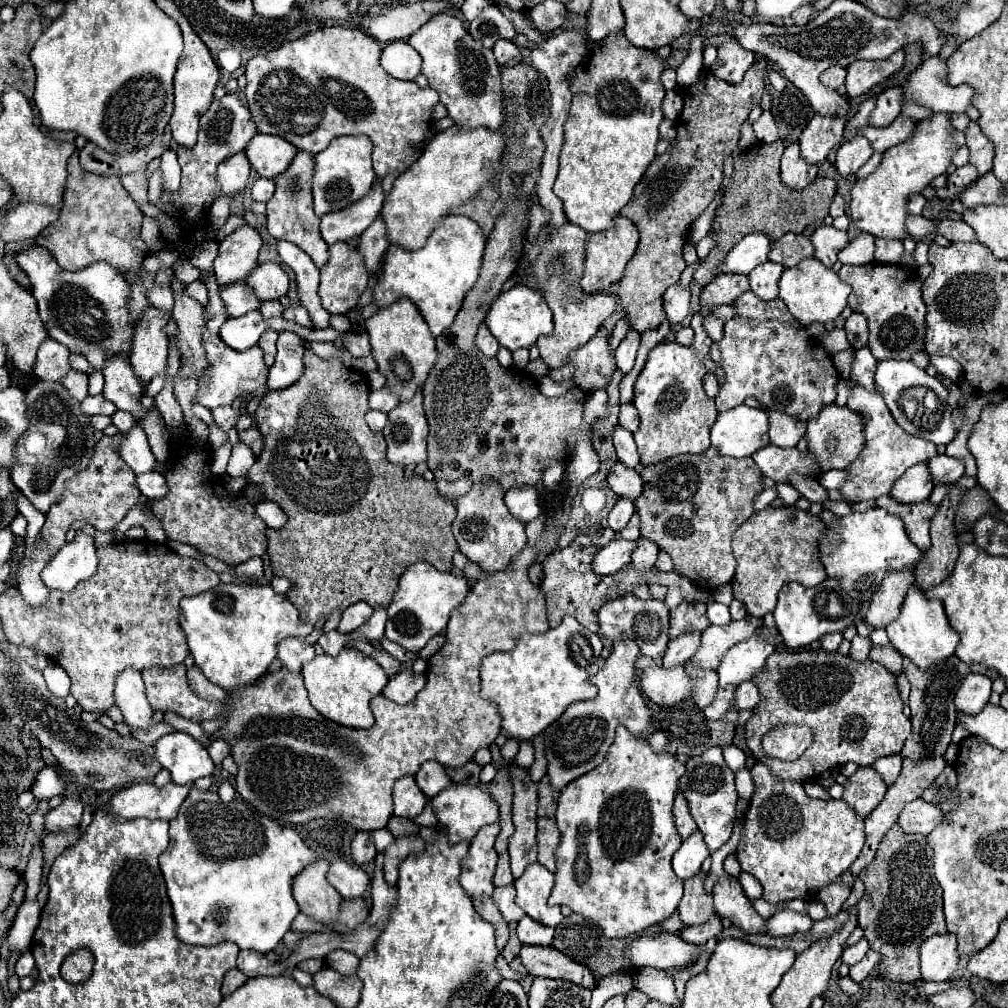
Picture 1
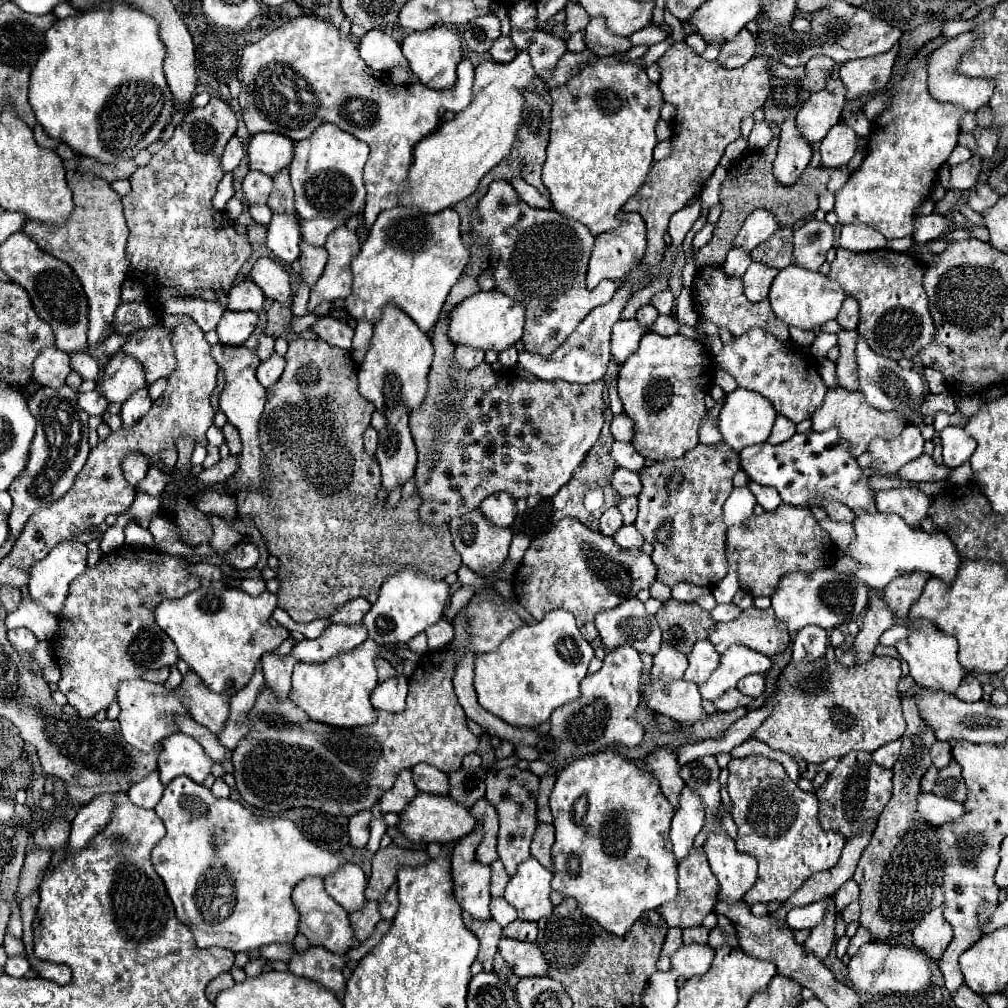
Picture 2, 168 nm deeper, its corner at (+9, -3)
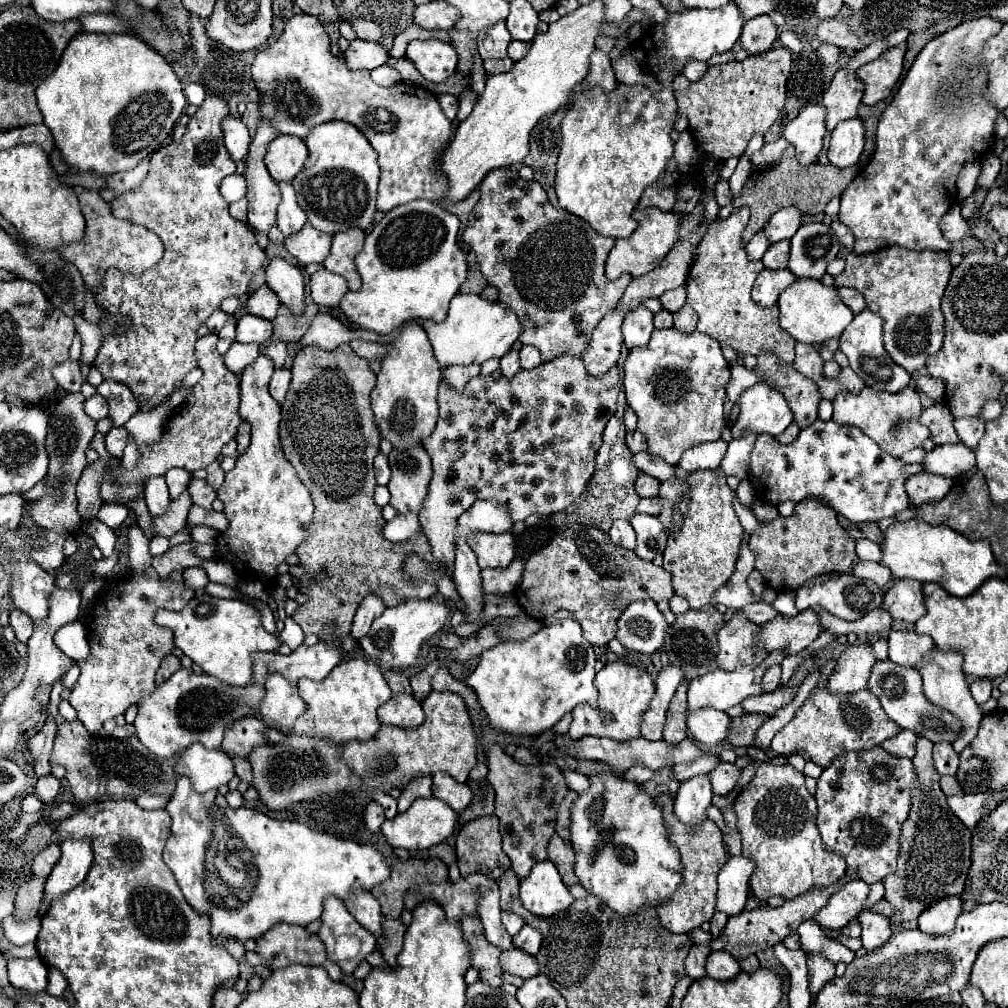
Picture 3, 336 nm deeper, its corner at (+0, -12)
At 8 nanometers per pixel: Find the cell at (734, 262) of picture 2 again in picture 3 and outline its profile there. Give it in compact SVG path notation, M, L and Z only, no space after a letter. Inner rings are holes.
M757 232L751 240L749 240L749 244L745 246L745 252L747 252L747 258L749 260L761 260L763 258L763 254L765 254L765 250L769 248L769 242L765 240L765 236L761 236L761 232Z

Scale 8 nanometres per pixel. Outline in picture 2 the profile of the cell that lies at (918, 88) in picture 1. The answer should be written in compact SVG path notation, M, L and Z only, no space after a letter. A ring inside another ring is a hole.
M968 31L968 33L962 33L962 35L958 35L958 37L948 39L944 45L940 45L936 51L932 51L932 53L928 55L928 75L930 75L928 87L930 87L930 95L932 95L936 101L962 105L966 111L978 111L978 109L984 107L984 105L988 103L988 99L992 97L992 93L994 93L994 79L968 77L968 75L956 71L956 65L958 65L960 57L974 47L974 41L976 41L976 33L974 33L974 31Z

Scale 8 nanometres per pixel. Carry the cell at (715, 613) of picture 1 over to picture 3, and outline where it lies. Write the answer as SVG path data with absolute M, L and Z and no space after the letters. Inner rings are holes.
M755 602L755 604L749 604L749 606L745 606L745 608L741 608L741 612L745 614L745 618L749 618L749 622L753 622L753 624L763 624L763 622L767 622L767 620L773 620L775 616L779 616L773 608L771 608L771 604L767 604L767 602Z

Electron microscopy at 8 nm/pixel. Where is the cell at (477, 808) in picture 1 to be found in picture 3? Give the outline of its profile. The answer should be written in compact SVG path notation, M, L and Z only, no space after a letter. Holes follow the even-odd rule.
M421 798L421 800L415 800L405 814L397 814L393 820L387 820L381 826L381 832L391 846L401 846L407 850L427 850L435 844L449 840L457 824L459 824L457 812L453 812L453 808L449 808L445 802L437 798Z

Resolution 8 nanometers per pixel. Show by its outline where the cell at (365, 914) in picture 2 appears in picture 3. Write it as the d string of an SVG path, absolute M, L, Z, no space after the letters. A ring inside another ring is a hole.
M381 918L381 924L383 924L383 936L379 940L379 946L377 950L383 954L385 962L389 966L395 966L397 962L397 956L401 952L401 946L403 946L403 934L405 934L405 926L401 924L401 920L395 920L395 918Z

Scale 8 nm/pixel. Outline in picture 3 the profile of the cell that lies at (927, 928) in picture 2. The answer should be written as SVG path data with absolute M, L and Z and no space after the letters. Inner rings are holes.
M949 896L949 900L939 900L933 908L921 914L919 930L931 936L949 936L955 930L955 922L961 914L961 898Z

